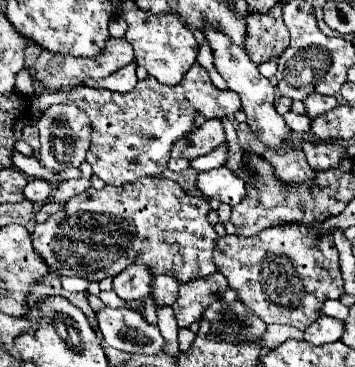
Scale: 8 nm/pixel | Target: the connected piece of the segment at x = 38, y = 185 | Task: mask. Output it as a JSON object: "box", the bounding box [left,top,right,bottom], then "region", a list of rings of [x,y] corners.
{"box":[23,180,51,202],"region":[[[31,180],[25,190],[23,190],[25,198],[31,202],[45,202],[51,196],[51,186],[47,180]]]}

